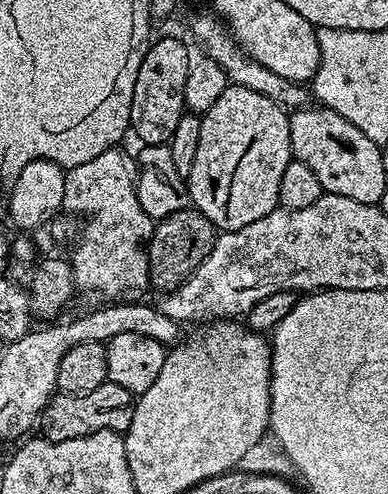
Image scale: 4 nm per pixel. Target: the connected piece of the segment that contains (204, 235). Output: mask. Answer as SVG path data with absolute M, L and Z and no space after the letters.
M194 208L178 210L158 219L155 222L155 230L151 233L151 239L147 242L147 282L155 285L159 292L176 290L205 260L205 256L213 252L216 237L217 231L214 224L201 211Z

